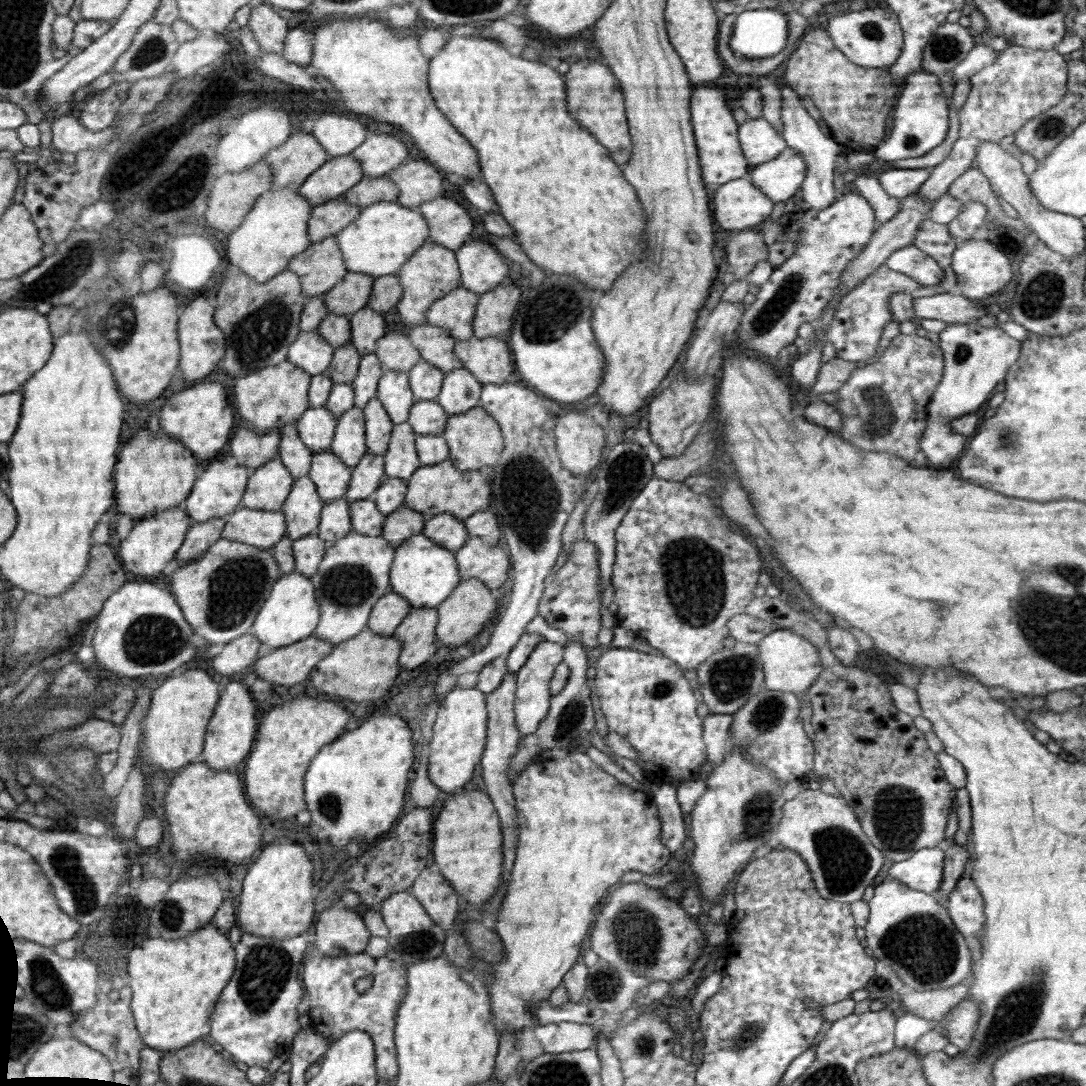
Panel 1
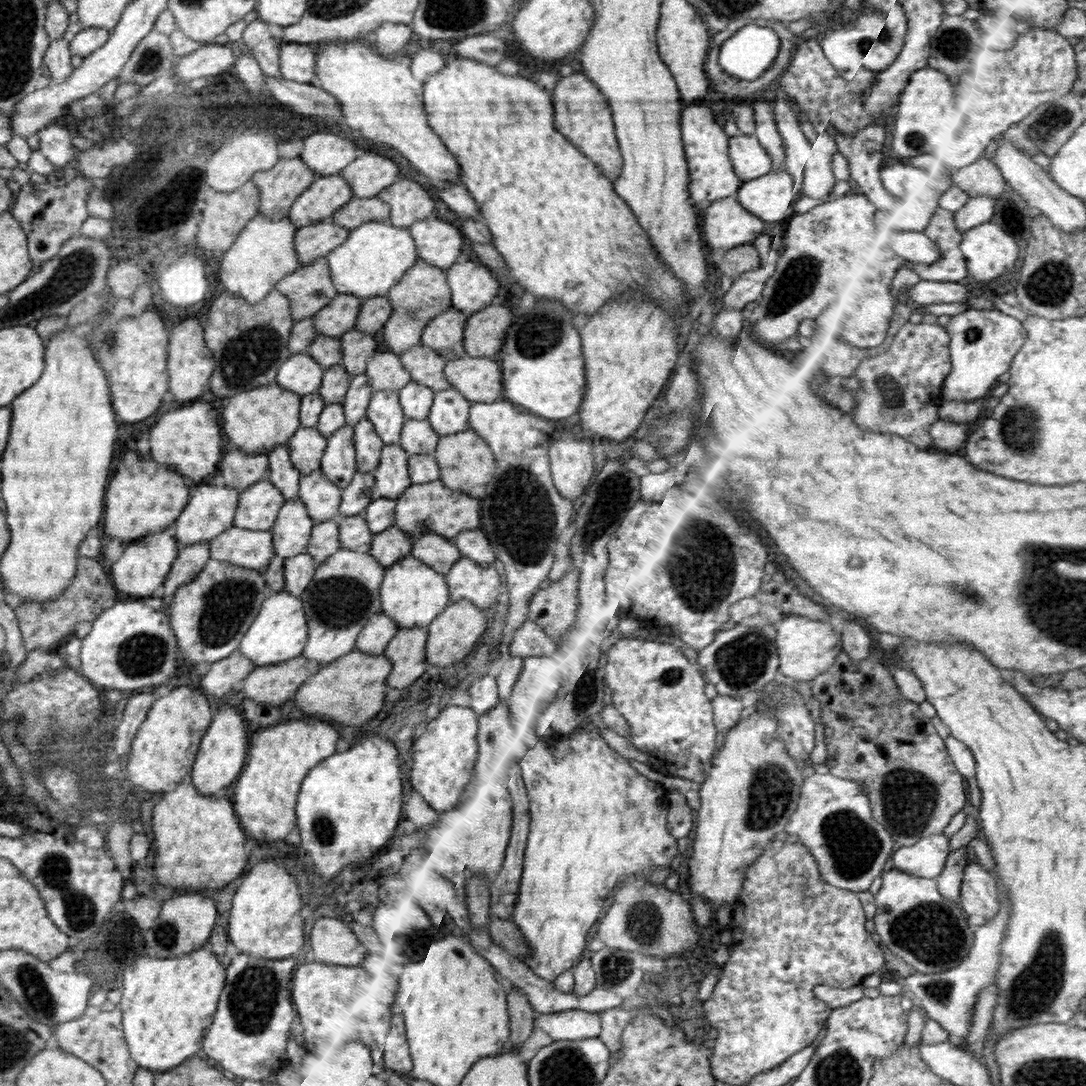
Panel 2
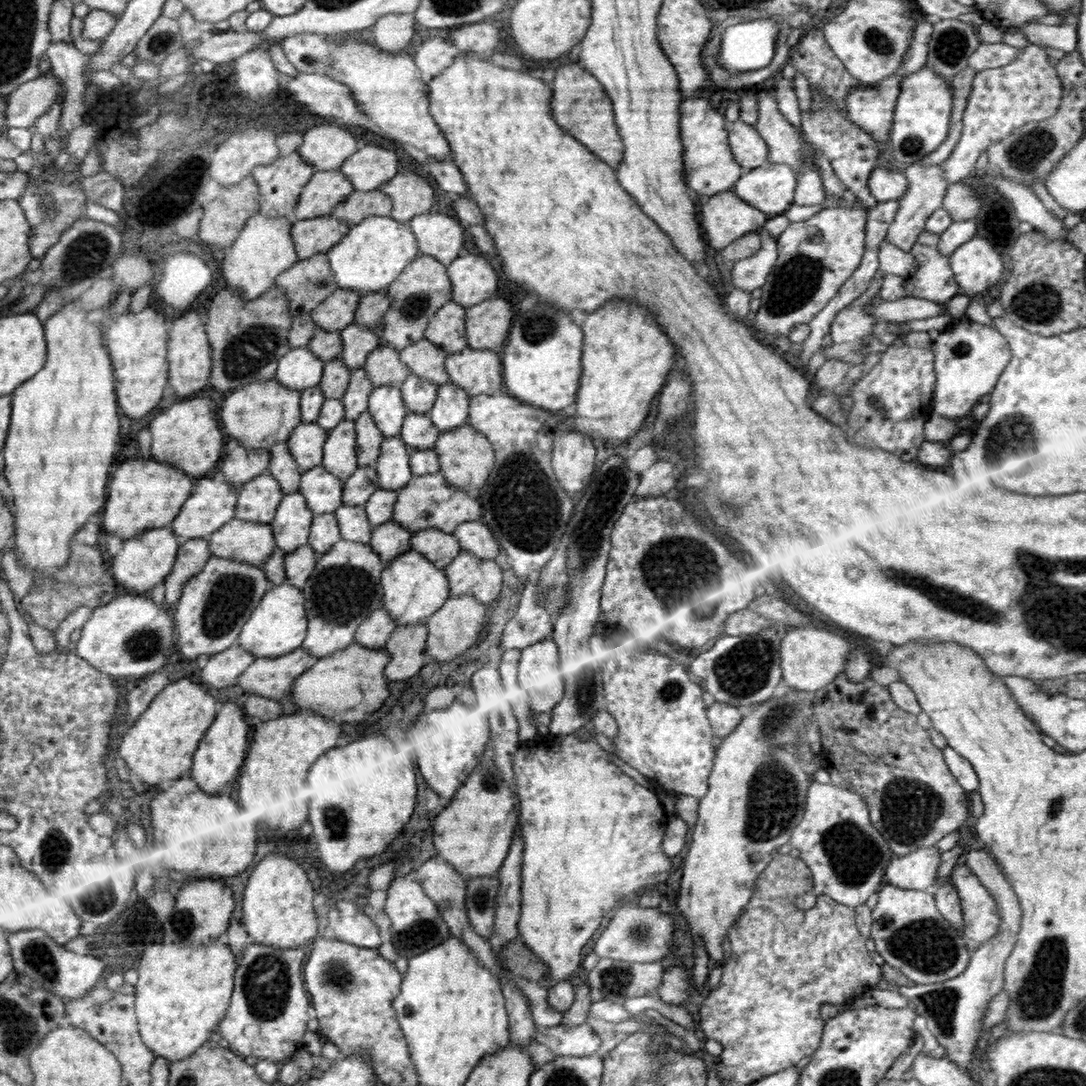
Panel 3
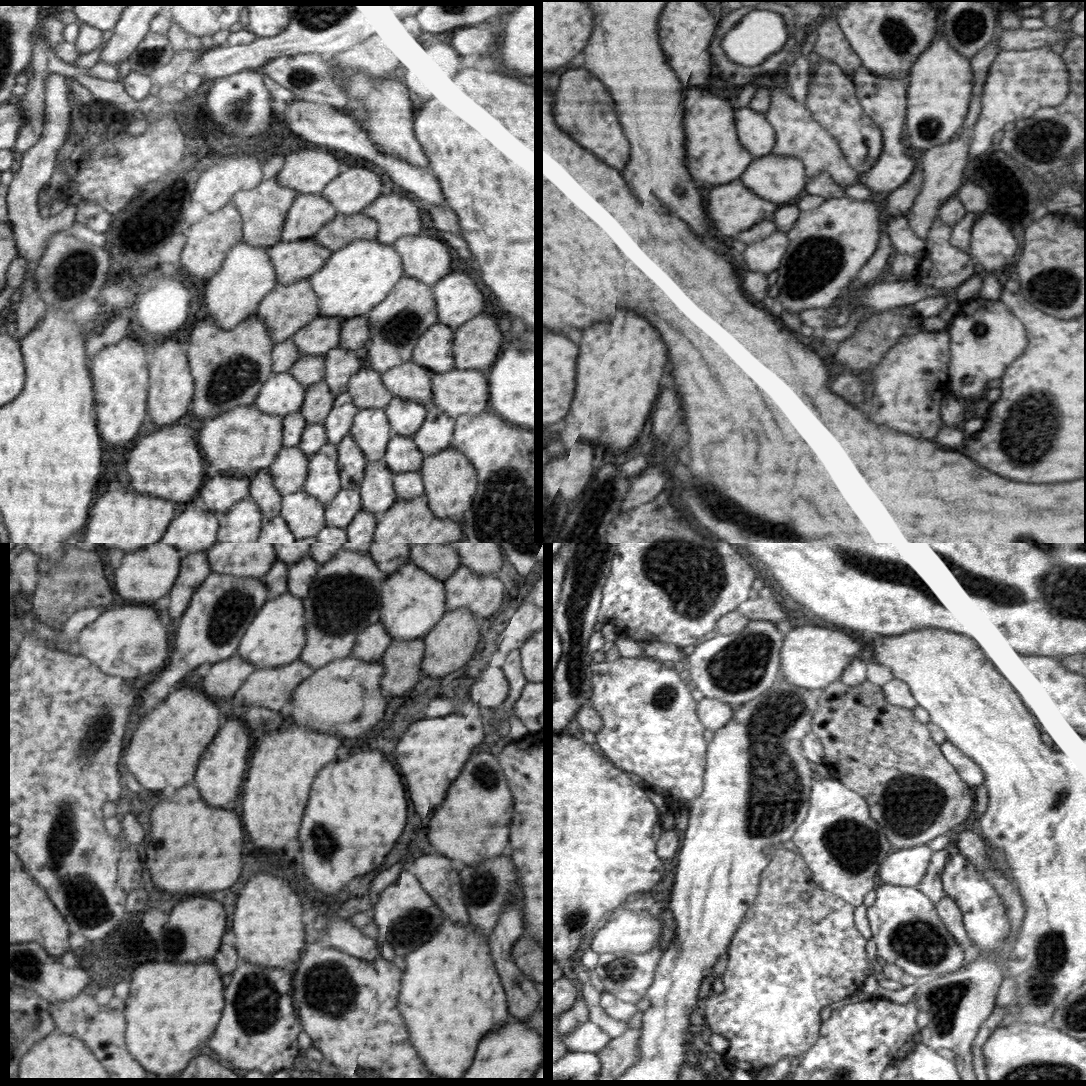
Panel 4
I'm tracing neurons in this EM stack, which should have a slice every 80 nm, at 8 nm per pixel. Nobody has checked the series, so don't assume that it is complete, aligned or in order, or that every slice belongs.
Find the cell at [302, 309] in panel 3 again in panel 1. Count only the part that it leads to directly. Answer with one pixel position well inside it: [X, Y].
[323, 266]

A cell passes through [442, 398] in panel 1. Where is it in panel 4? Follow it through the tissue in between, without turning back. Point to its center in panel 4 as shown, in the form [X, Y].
[435, 435]

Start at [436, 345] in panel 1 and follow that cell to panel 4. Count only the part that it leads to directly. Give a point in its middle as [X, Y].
[411, 381]

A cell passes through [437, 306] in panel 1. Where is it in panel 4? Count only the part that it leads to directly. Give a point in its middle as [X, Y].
[435, 350]

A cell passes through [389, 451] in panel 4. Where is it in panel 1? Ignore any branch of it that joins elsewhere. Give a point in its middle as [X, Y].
[426, 416]

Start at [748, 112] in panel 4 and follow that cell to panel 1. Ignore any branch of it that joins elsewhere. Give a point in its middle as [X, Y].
[760, 143]

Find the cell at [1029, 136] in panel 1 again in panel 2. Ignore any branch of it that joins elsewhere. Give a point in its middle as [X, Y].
[1051, 126]

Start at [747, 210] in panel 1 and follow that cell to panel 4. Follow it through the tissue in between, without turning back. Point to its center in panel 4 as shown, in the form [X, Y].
[733, 208]

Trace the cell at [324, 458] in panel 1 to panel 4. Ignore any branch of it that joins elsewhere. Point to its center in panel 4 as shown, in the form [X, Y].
[307, 516]

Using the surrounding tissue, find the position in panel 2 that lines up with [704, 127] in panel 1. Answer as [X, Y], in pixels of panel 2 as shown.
[696, 141]

